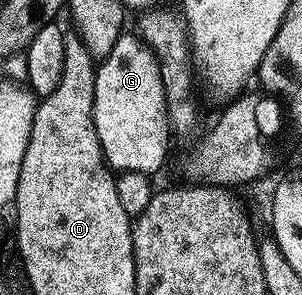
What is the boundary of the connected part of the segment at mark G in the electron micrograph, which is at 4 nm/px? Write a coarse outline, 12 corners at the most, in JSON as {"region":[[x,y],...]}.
{"region":[[123,34],[97,65],[94,125],[115,173],[166,160],[154,52]]}

